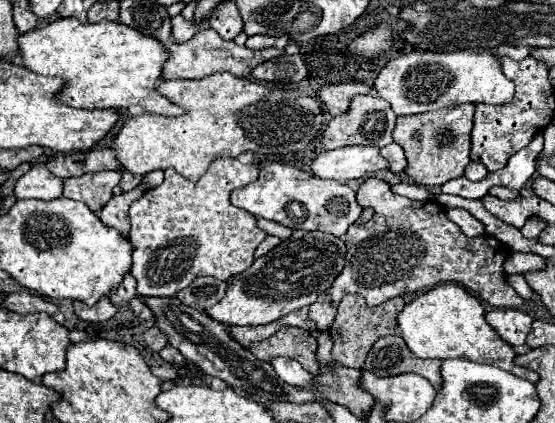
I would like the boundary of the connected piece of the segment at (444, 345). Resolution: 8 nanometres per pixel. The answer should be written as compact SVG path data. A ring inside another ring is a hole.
M439 284L421 294L403 308L403 312L397 316L397 322L409 350L419 358L465 358L509 370L511 374L517 374L533 384L539 380L537 372L515 364L515 348L501 340L501 336L497 336L497 332L487 324L481 302L457 284Z

